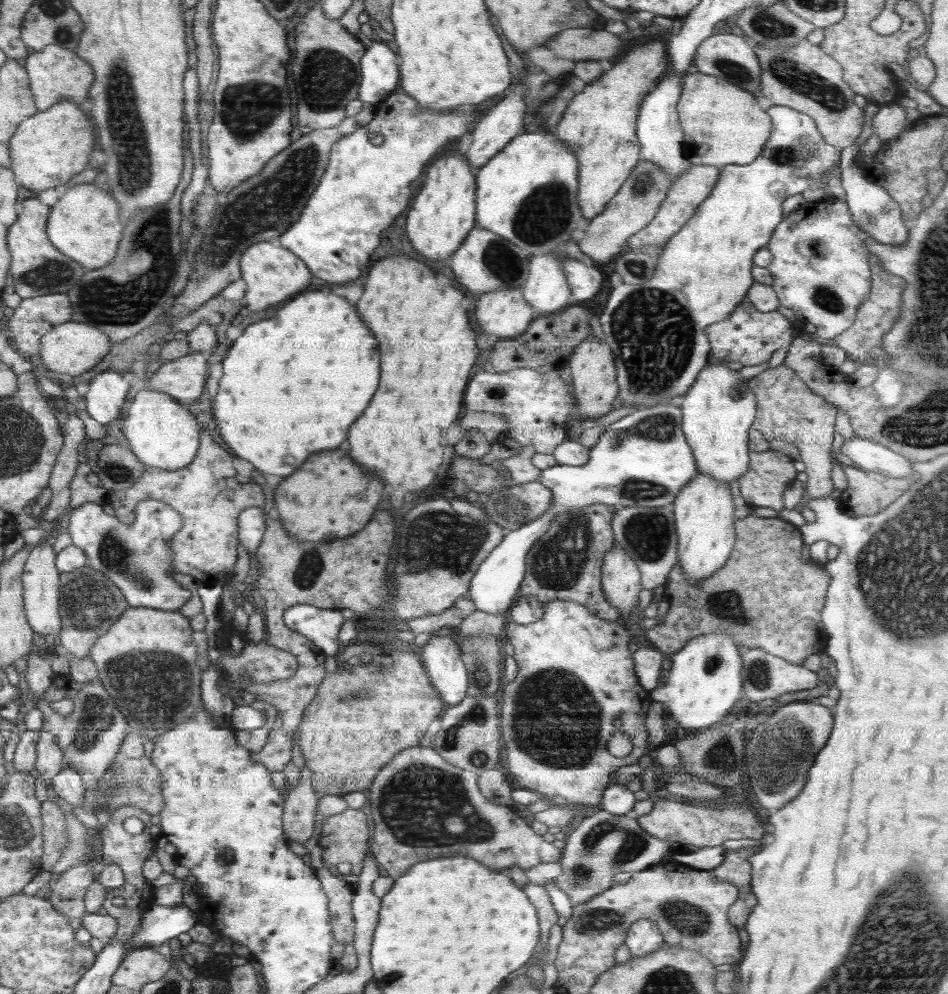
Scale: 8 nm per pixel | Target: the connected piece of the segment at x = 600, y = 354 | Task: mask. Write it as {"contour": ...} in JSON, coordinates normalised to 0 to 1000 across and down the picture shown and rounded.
{"contour":[[[627,338],[618,340],[607,350],[599,367],[602,370],[609,419],[613,424],[631,423],[650,410],[653,386],[650,382],[650,368],[643,349]]]}

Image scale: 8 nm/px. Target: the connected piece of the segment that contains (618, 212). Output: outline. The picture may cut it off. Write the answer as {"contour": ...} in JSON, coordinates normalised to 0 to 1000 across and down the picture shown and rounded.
{"contour":[[[674,160],[673,165],[667,170],[662,180],[652,190],[648,199],[641,202],[637,212],[622,221],[618,230],[618,238],[609,243],[617,260],[632,268],[646,266],[652,254],[657,254],[660,241],[676,233],[692,218],[698,203],[704,200],[709,184],[710,180],[696,166]]]}

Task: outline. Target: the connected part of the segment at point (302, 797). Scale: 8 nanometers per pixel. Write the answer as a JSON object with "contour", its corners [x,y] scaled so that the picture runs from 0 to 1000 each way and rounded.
{"contour":[[[323,771],[316,774],[314,788],[300,798],[299,836],[304,844],[322,849],[331,838],[336,805],[331,799],[327,775]]]}

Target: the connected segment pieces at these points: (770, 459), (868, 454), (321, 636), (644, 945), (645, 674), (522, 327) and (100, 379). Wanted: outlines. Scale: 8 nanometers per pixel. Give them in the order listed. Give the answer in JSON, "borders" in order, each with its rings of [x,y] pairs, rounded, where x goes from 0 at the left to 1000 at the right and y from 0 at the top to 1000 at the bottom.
{"borders":[[[[810,452],[806,455],[791,455],[791,471],[785,480],[778,483],[781,497],[794,512],[802,510],[815,511],[819,514],[827,512],[825,498],[841,482],[842,475],[838,471],[838,463],[829,456]]],[[[900,439],[889,445],[886,455],[898,461],[901,469],[911,474],[921,474],[941,481],[954,481],[962,477],[960,463],[945,459],[945,455],[916,442]]],[[[313,608],[300,615],[299,623],[306,634],[329,644],[343,659],[355,658],[357,637],[364,625],[359,614]]],[[[677,924],[665,932],[657,950],[662,952],[669,965],[679,965],[698,952],[699,942],[692,936],[690,928]]],[[[677,649],[668,657],[668,662],[675,690],[684,696],[694,693],[694,682],[696,682],[696,673],[698,674],[698,665],[701,662],[700,657],[692,652]]],[[[551,289],[534,290],[504,300],[502,324],[519,342],[542,341],[557,332],[564,313],[551,295]]],[[[114,370],[101,376],[93,385],[88,409],[105,427],[119,425],[127,419],[137,387],[131,383],[130,375]]]]}

